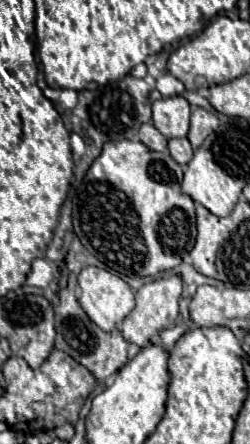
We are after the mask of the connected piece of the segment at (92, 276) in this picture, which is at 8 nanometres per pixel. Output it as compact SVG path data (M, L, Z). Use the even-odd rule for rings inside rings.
M95 266L83 268L79 274L79 286L83 290L79 298L83 310L103 332L117 328L135 308L131 286L107 270Z

